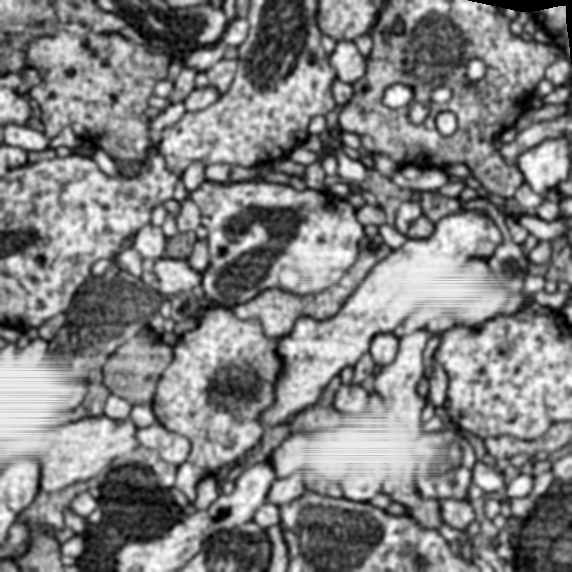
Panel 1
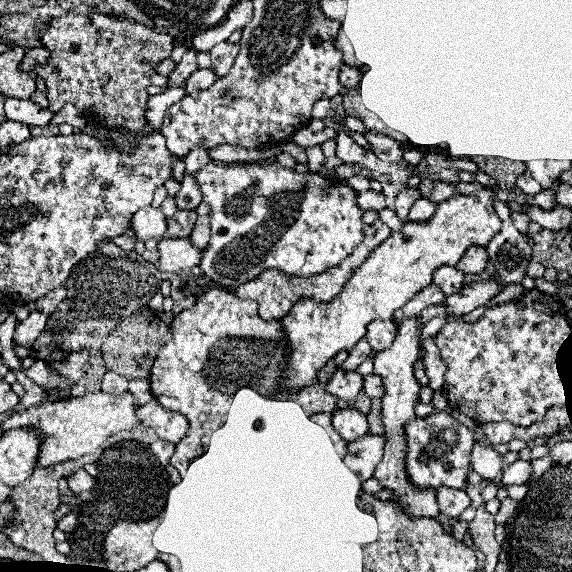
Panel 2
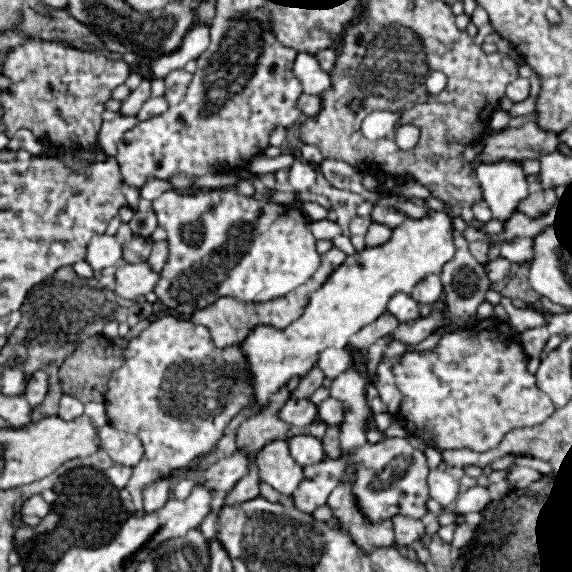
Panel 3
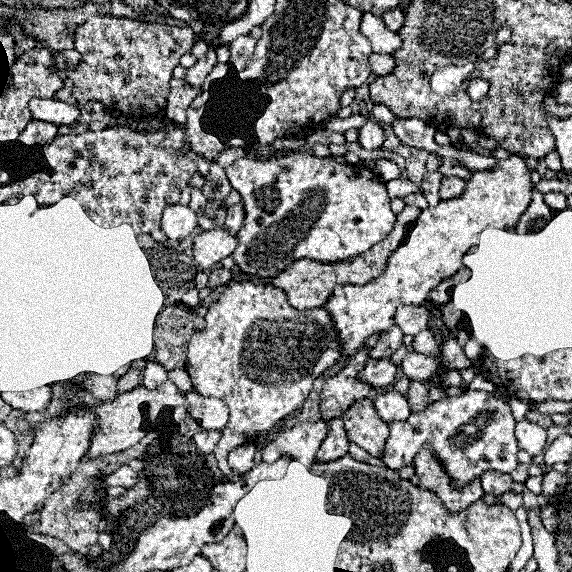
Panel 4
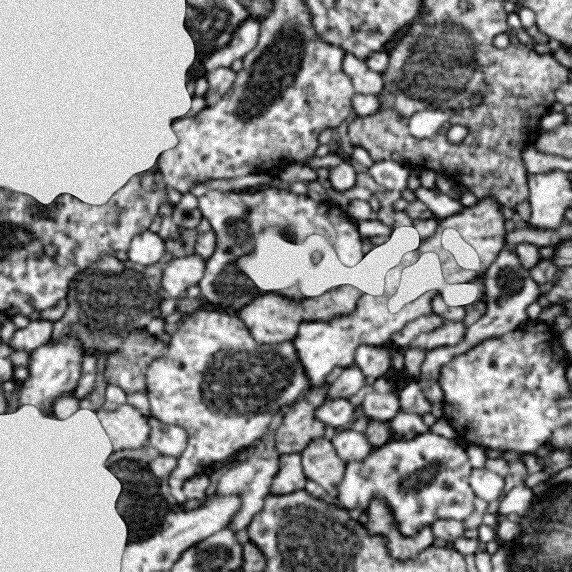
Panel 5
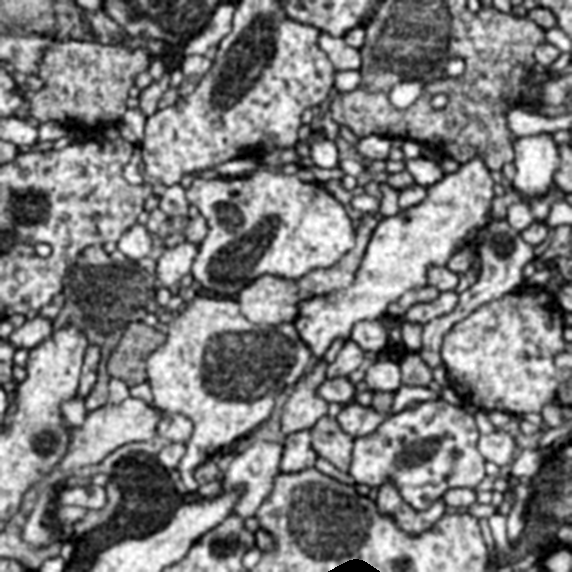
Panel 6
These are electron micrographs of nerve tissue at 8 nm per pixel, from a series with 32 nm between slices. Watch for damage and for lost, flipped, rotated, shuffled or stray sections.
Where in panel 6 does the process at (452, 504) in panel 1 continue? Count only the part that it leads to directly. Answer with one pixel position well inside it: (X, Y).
(460, 499)

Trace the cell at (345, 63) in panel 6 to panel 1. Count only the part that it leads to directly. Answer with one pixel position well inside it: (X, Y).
(350, 64)

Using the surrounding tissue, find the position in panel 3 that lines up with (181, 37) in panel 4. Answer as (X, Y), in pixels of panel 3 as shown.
(113, 70)

